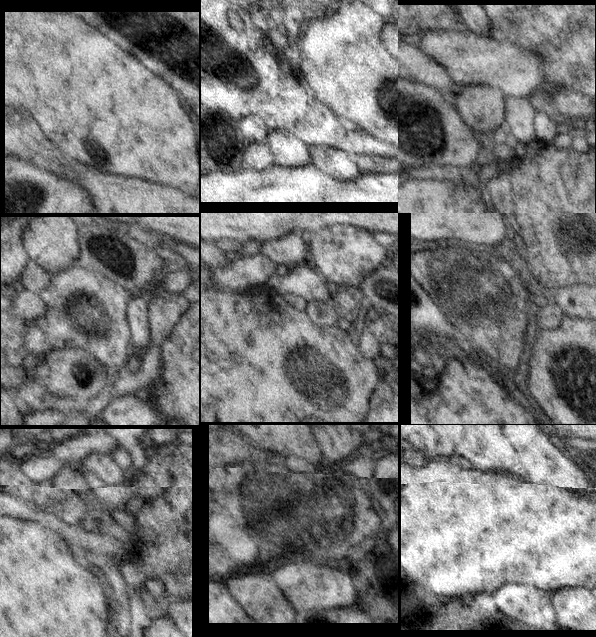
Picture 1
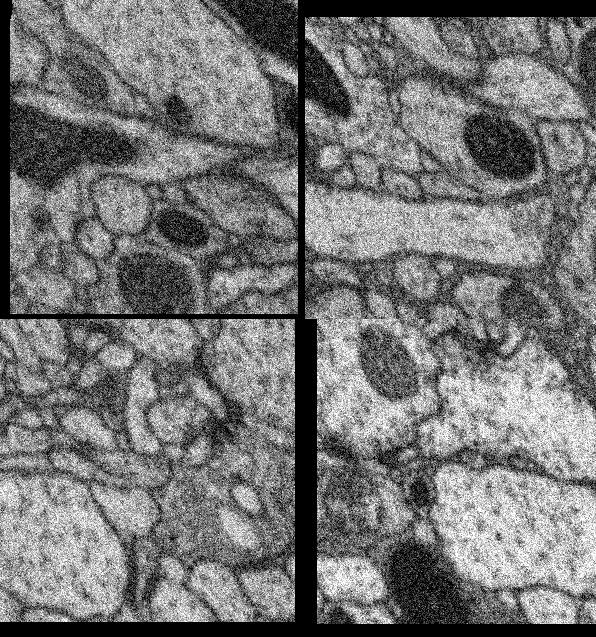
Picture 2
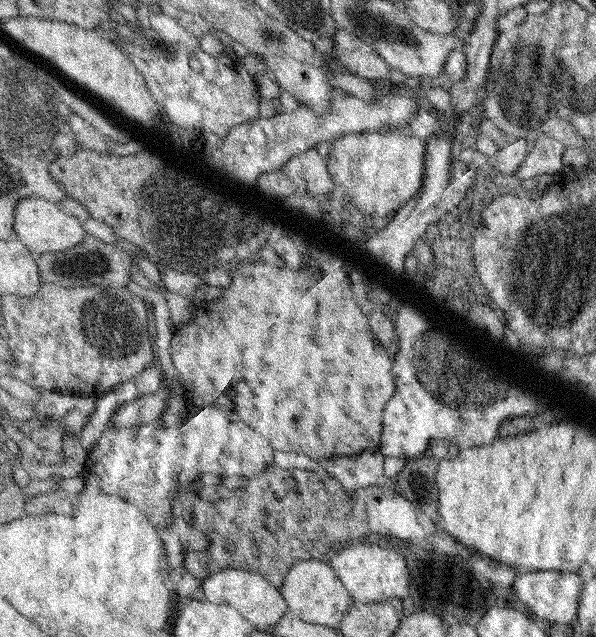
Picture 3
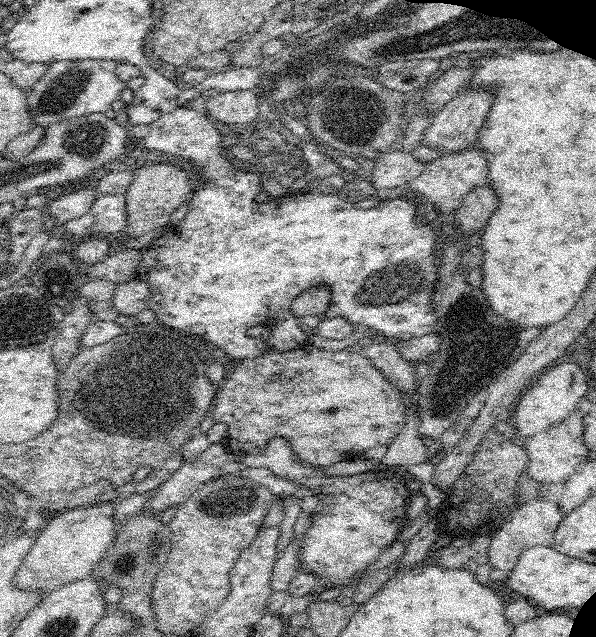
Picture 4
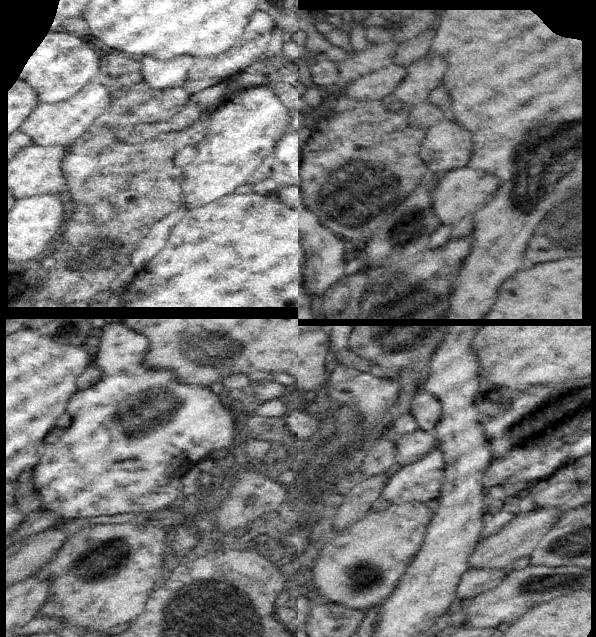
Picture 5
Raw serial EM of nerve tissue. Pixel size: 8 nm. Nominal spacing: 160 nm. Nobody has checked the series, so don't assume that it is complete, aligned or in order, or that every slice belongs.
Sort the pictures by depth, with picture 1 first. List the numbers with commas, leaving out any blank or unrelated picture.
1, 2, 5, 3, 4

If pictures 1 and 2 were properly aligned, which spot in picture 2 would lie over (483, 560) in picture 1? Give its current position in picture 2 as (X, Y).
(503, 559)

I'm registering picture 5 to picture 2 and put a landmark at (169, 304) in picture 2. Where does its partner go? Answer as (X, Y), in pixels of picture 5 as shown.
(343, 200)

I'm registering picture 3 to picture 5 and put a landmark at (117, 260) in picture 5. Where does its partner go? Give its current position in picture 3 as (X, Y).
(336, 477)

